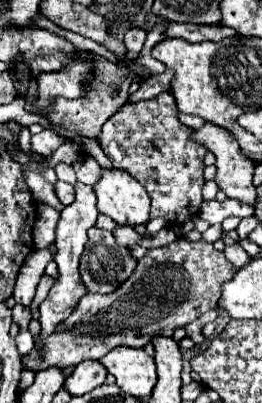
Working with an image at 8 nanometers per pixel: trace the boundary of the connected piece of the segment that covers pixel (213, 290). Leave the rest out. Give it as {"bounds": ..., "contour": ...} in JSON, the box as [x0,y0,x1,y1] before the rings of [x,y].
{"bounds":[21,237,237,371],"contour":[[[179,237],[175,243],[159,249],[149,249],[143,259],[137,261],[135,271],[131,277],[119,285],[113,293],[109,295],[99,295],[99,293],[87,293],[81,297],[77,303],[77,309],[71,313],[69,319],[61,321],[57,325],[55,333],[43,337],[39,343],[35,343],[33,351],[29,355],[21,357],[23,369],[31,371],[41,371],[57,365],[59,369],[65,367],[75,367],[83,359],[101,359],[105,353],[109,353],[115,347],[143,347],[149,343],[155,335],[173,335],[177,327],[183,327],[197,319],[199,315],[211,311],[217,307],[217,301],[221,297],[221,285],[233,277],[237,267],[233,267],[221,251],[217,251],[211,243],[205,241],[189,241],[185,237]]]}

